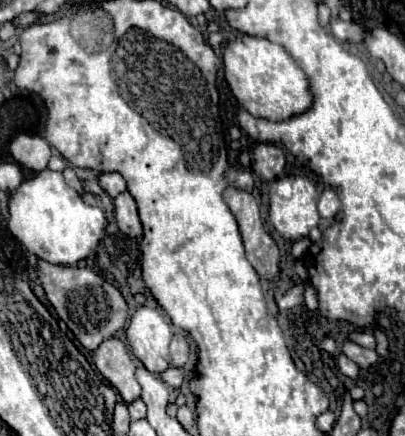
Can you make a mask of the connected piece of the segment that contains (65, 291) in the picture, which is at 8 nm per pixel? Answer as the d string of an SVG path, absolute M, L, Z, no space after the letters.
M44 260L36 262L36 274L44 288L46 300L54 306L56 314L66 322L72 334L80 340L80 344L94 352L104 340L112 338L120 328L124 328L128 318L126 300L122 294L94 274L88 268L72 268L72 266L52 266Z

